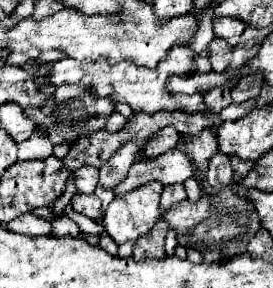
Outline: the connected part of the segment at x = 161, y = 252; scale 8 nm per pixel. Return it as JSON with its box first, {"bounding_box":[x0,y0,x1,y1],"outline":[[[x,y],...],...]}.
{"bounding_box":[133,218,169,260],"outline":[[[161,218],[151,232],[147,232],[143,238],[137,240],[133,258],[145,260],[145,258],[165,258],[165,236],[167,236],[169,224]]]}

